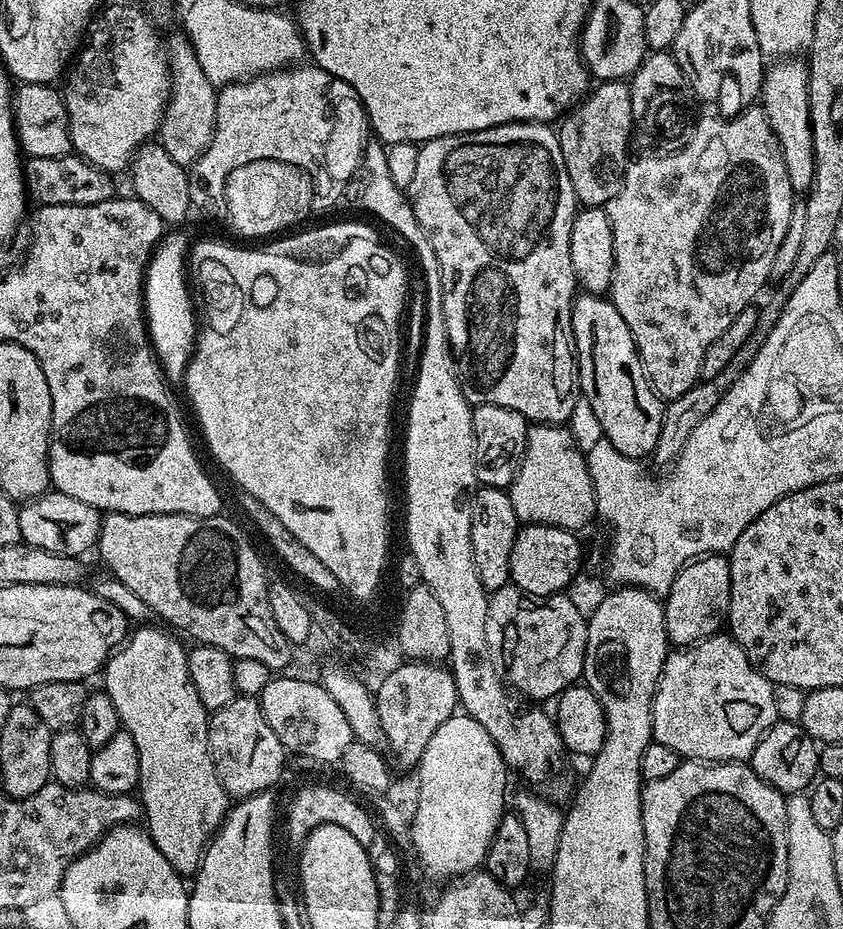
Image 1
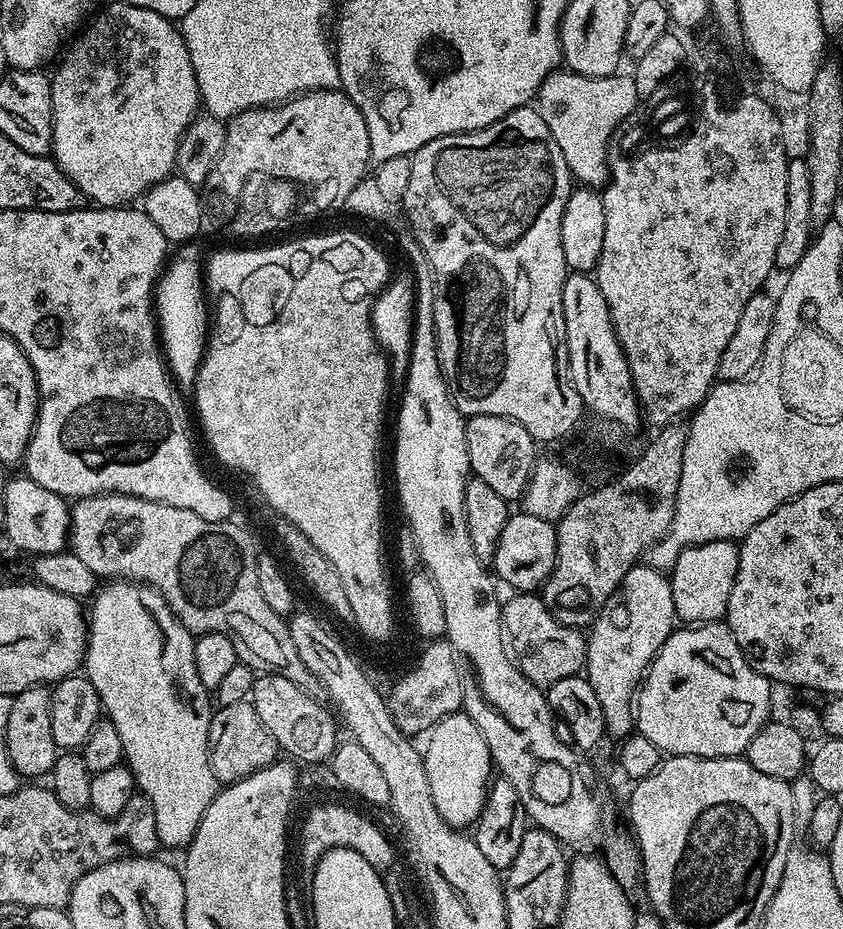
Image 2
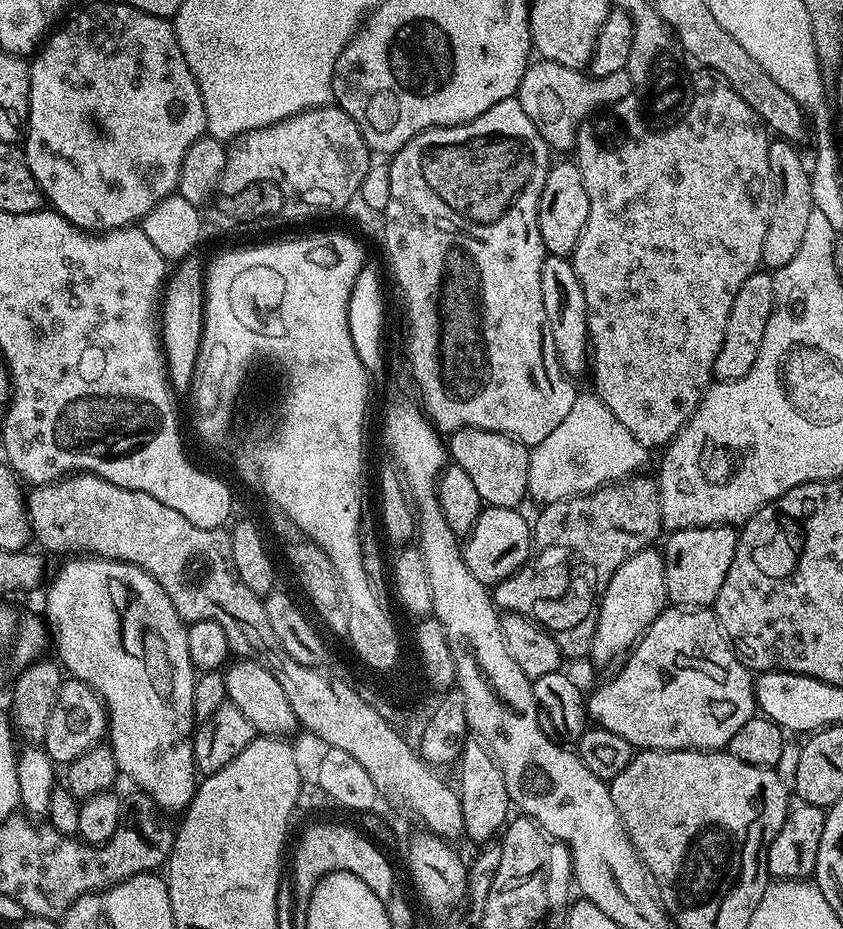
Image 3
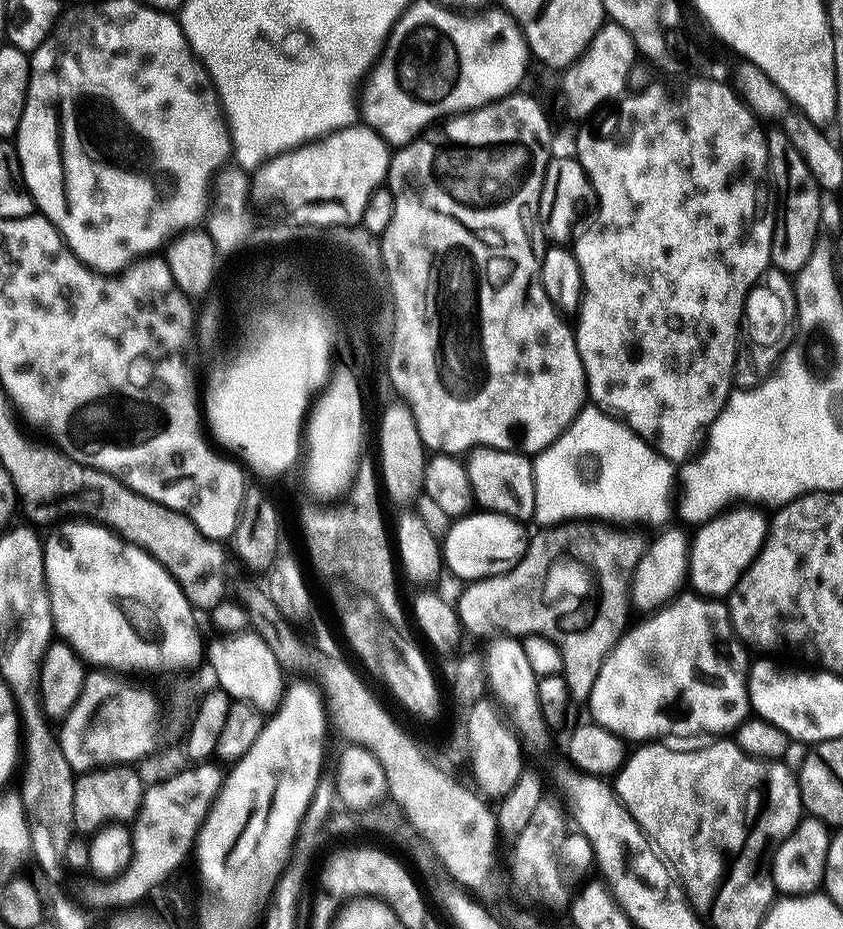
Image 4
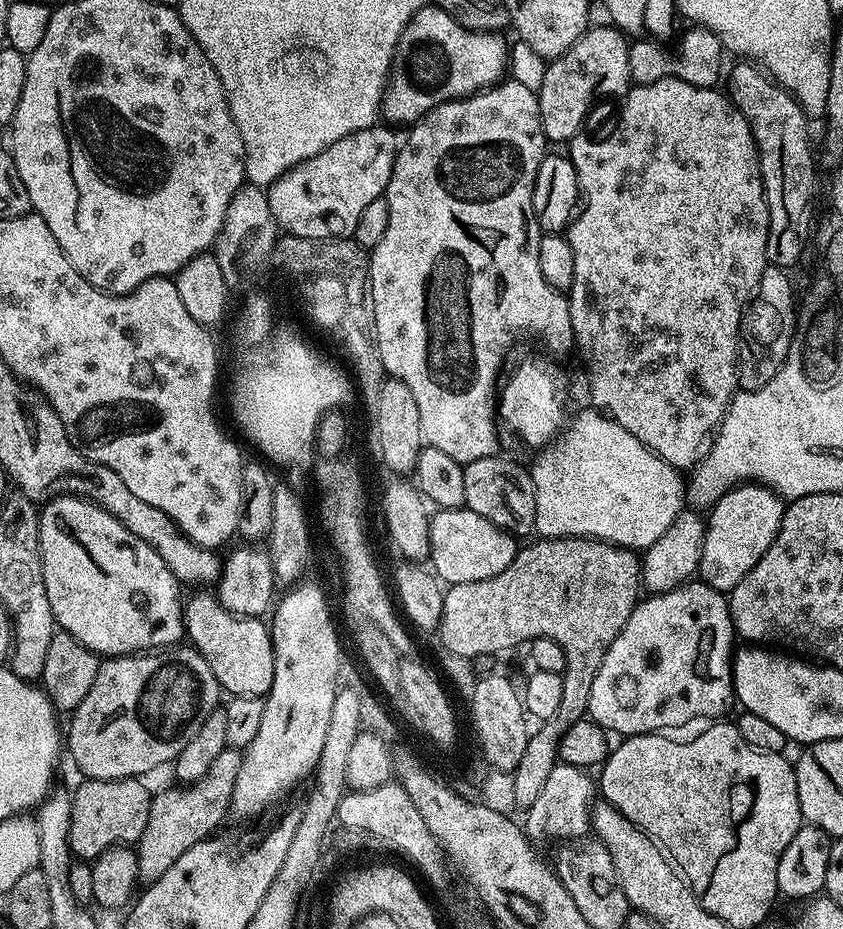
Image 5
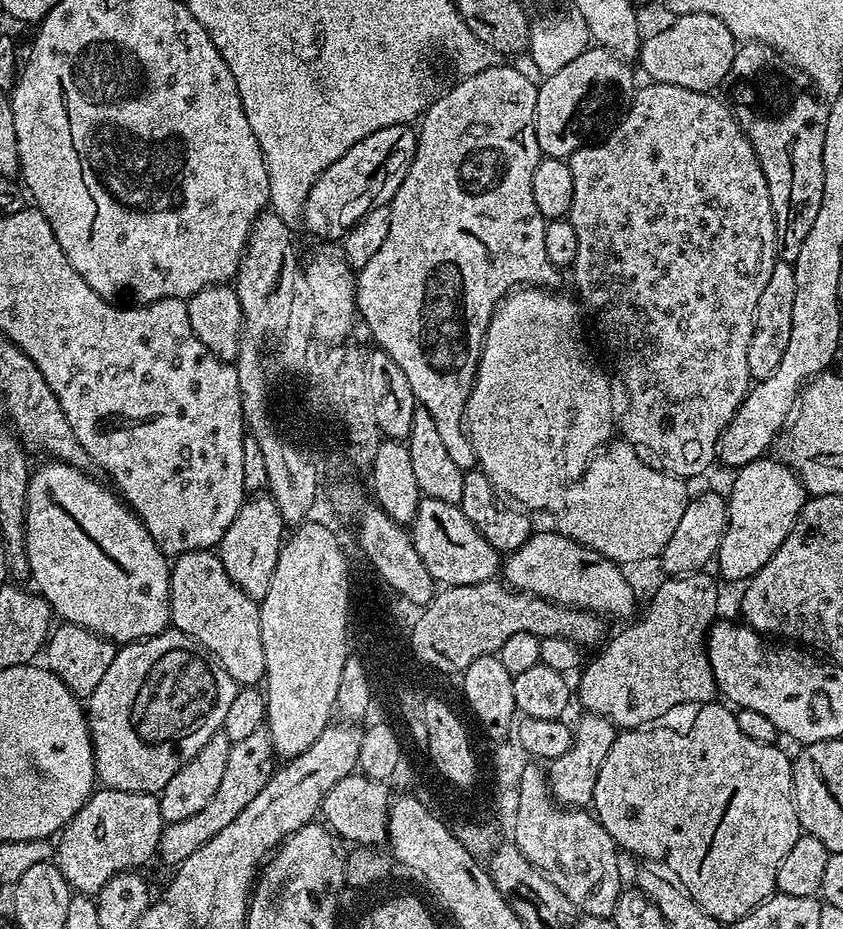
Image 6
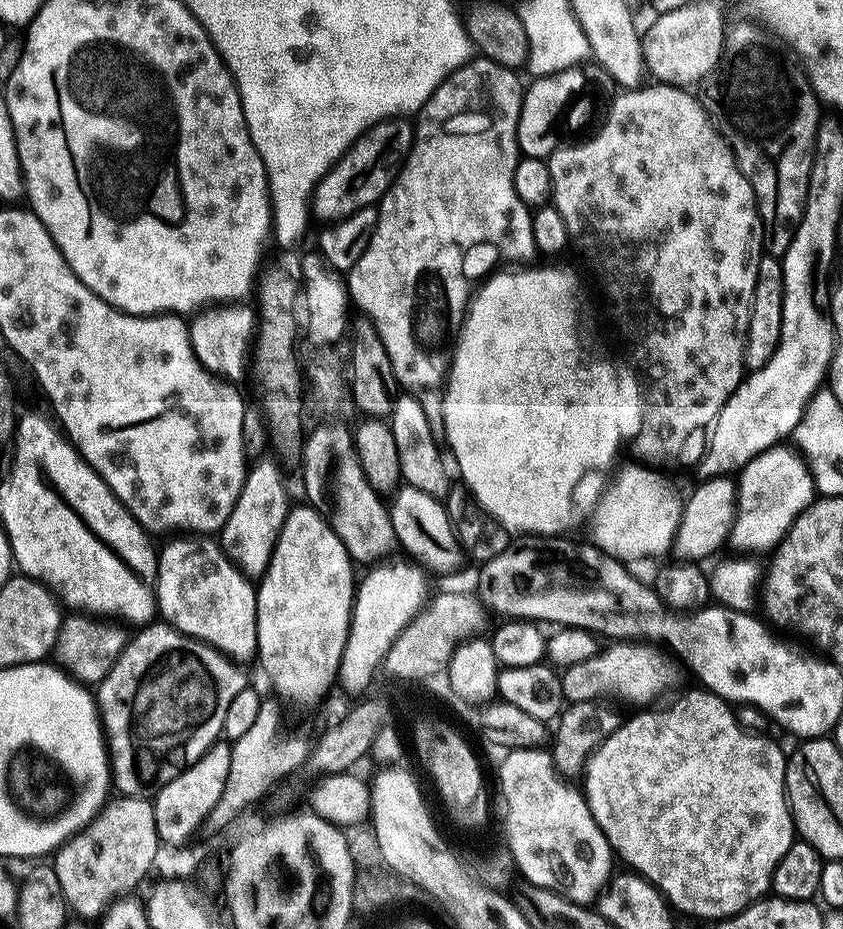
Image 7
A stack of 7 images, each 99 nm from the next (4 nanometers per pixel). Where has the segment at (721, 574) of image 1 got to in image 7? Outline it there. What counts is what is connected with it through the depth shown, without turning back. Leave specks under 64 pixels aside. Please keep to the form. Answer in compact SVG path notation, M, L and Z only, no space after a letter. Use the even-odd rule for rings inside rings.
M788 446L767 448L738 473L736 520L732 524L731 547L764 552L775 549L790 526L812 505L817 495L812 472L799 451Z

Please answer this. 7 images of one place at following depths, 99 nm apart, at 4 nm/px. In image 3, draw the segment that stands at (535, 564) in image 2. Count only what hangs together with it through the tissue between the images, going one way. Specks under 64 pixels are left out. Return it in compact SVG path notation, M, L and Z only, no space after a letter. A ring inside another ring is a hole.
M487 507L467 537L468 545L463 545L462 555L472 572L484 584L495 586L503 580L509 580L533 559L532 528L522 513L515 508Z

